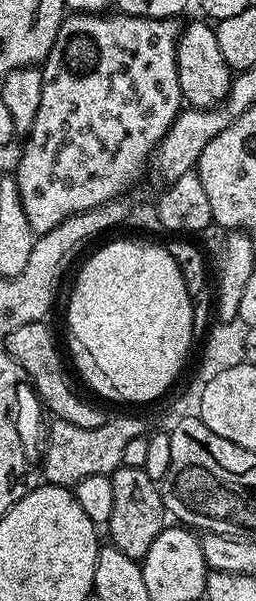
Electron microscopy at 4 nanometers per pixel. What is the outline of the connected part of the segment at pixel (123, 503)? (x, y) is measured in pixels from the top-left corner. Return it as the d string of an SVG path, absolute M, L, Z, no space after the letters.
M125 464L119 466L110 475L110 479L112 480L112 516L108 523L109 541L129 558L141 560L146 557L148 548L152 548L152 540L156 540L156 536L168 522L159 483L149 478L143 467Z

